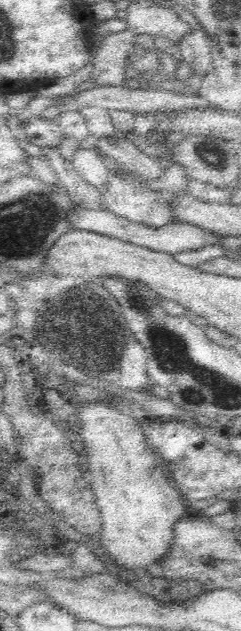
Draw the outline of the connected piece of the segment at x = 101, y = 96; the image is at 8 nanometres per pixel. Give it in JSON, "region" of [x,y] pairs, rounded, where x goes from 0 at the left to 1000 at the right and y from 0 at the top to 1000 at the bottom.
{"region":[[[390,136],[353,141],[328,147],[303,146],[295,151],[245,154],[228,163],[207,163],[195,170],[224,171],[253,177],[336,176],[344,171],[415,170],[469,176],[539,176],[556,181],[602,181],[618,176],[651,176],[651,173],[776,173],[776,170],[863,170],[859,162],[826,151],[817,152],[751,152],[734,146],[689,144],[672,141],[598,141],[598,139],[527,139],[510,136]]]}

